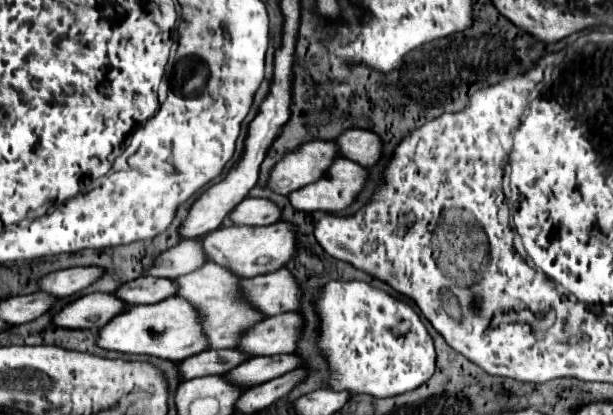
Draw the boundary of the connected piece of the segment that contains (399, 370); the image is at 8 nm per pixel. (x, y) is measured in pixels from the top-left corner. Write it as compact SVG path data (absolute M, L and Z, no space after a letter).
M330 282L322 288L316 302L318 316L322 318L322 332L318 346L324 350L324 356L332 368L330 388L350 390L352 394L372 394L376 398L398 396L422 386L436 372L436 350L432 336L416 316L416 312L392 298L390 294L368 286L366 282Z

